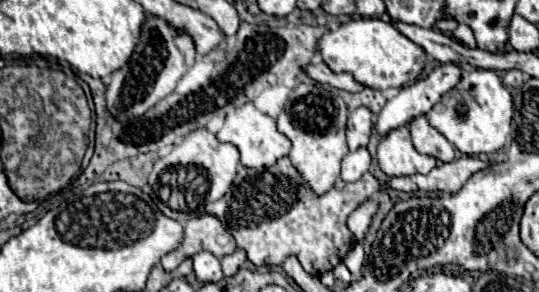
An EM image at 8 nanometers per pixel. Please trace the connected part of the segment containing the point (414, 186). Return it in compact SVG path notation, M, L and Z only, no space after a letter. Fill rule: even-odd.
M285 156L267 168L237 168L237 176L233 180L231 190L217 202L207 204L207 212L215 214L229 234L235 236L237 248L245 250L249 260L255 266L263 264L283 264L287 256L297 256L305 272L311 276L321 276L323 272L333 270L339 262L345 260L347 252L353 248L351 230L347 228L347 216L363 204L363 200L375 198L381 190L447 190L457 192L471 174L483 170L487 162L479 158L461 156L449 164L435 166L427 176L395 176L385 184L379 182L371 172L367 172L361 180L347 184L337 180L335 186L323 196L315 196L307 184L303 184L303 176L295 172L295 166Z

